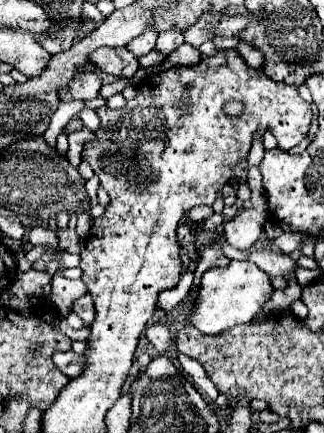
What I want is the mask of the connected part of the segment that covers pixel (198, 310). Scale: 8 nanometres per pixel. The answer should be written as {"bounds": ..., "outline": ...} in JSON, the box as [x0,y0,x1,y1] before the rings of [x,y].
{"bounds":[189,262,273,334],"outline":[[[231,262],[225,268],[211,268],[203,274],[199,292],[193,298],[193,312],[189,314],[189,324],[193,324],[203,334],[221,334],[237,324],[247,324],[255,314],[261,312],[261,306],[269,300],[273,286],[269,276],[251,262]]]}

